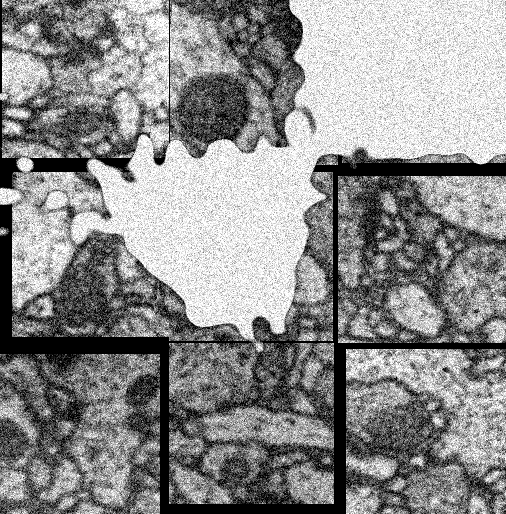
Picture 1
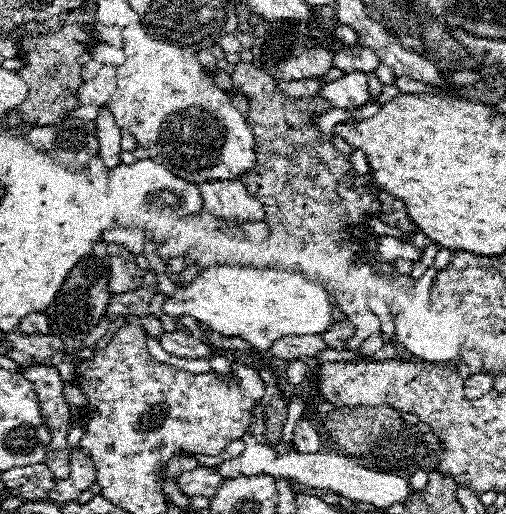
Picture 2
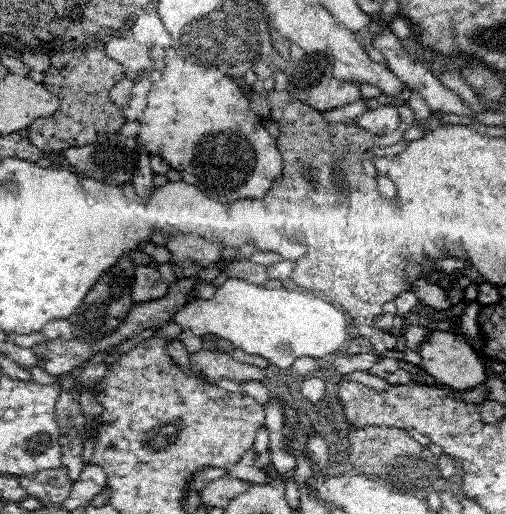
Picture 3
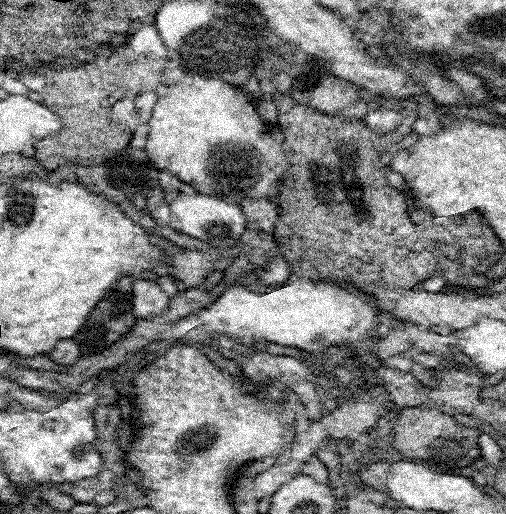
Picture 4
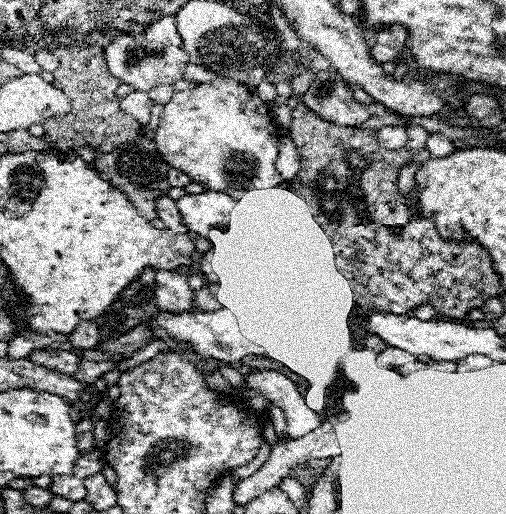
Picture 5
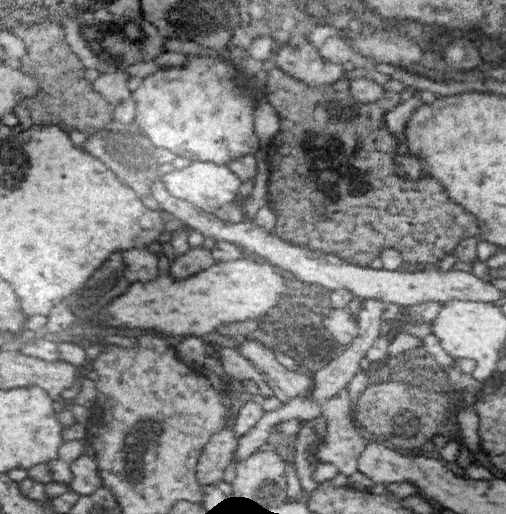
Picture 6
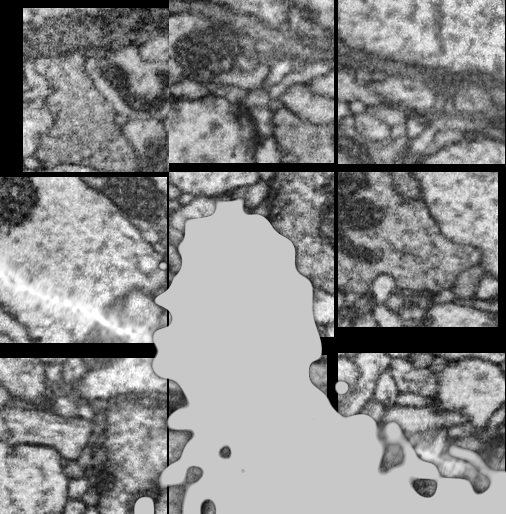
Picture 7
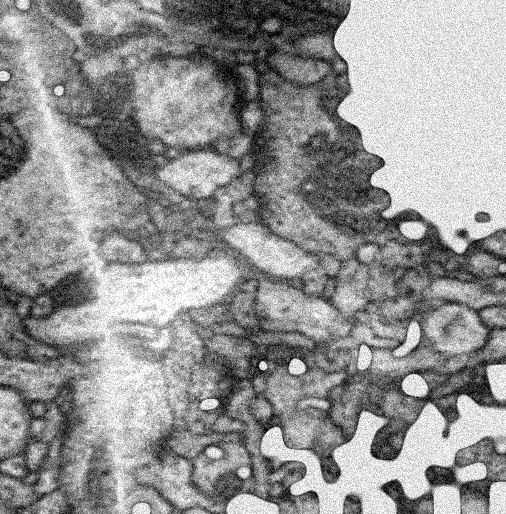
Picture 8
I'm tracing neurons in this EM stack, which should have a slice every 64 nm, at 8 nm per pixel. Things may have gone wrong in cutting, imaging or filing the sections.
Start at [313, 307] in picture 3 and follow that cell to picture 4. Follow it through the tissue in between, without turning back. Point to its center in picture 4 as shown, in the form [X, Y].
[301, 315]

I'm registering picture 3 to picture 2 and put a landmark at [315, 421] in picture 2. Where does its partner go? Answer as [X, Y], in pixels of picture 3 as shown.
[332, 438]

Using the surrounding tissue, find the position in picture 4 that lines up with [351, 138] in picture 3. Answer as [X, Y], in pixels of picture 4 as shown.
[358, 136]

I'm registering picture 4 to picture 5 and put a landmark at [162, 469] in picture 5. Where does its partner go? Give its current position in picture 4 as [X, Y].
[185, 465]

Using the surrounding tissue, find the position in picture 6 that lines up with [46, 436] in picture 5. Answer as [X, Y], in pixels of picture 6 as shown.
[31, 425]

